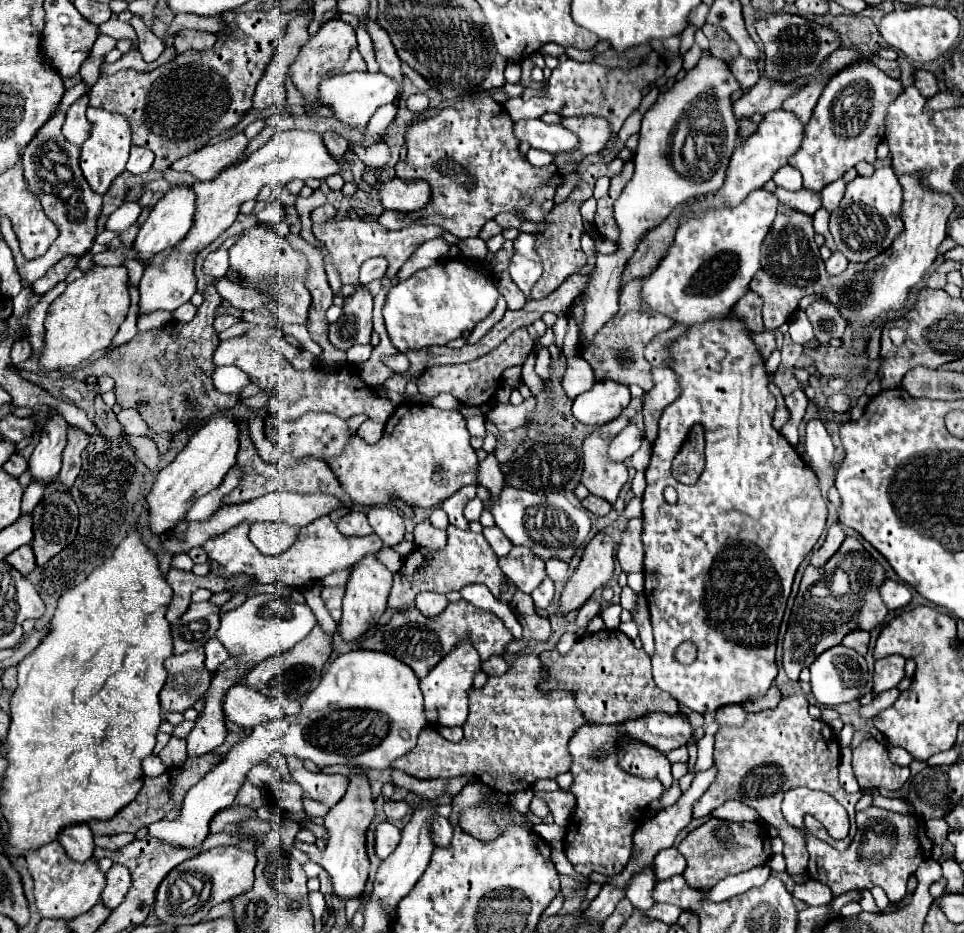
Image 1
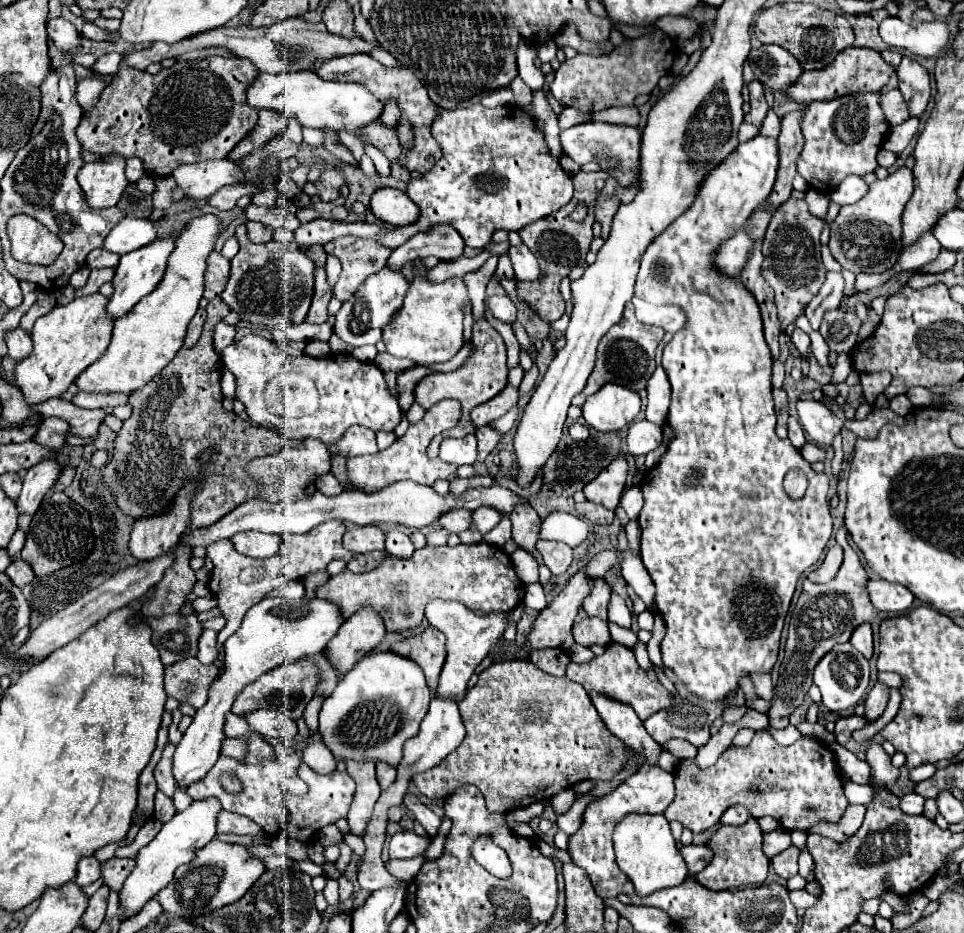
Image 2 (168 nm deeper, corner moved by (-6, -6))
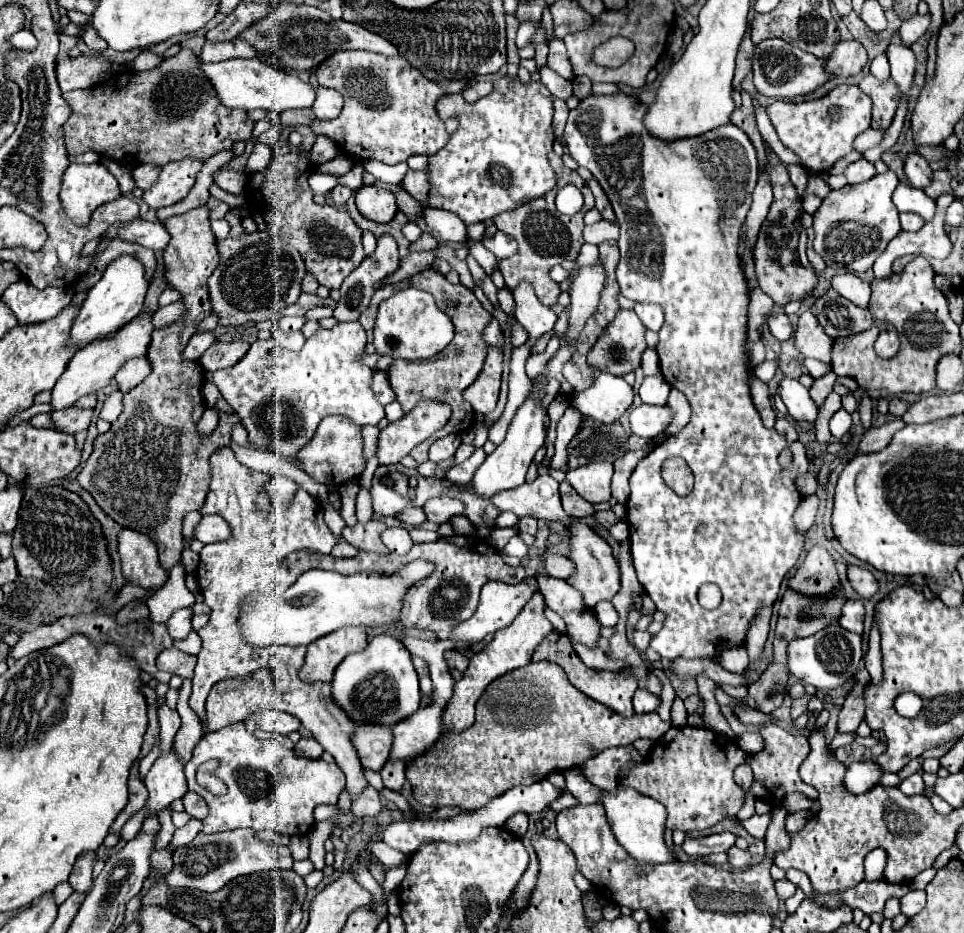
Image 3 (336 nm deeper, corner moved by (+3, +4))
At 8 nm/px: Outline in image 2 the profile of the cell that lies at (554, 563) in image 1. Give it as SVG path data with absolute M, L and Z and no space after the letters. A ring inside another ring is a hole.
M539 540L537 542L537 550L541 552L545 566L555 574L563 574L567 572L567 568L573 562L573 550L567 544L561 542L547 542L547 540Z

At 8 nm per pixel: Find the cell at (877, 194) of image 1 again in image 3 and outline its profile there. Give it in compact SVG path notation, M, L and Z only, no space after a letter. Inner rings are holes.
M888 170L886 174L876 174L868 182L844 186L842 190L832 190L822 200L822 206L812 214L812 228L816 232L814 250L822 256L826 268L854 274L862 274L868 268L872 268L874 260L900 232L898 210L892 204L892 192L898 186L898 182L898 176L892 170Z

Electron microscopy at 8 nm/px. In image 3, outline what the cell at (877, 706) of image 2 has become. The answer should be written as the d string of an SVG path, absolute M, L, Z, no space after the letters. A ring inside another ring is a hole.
M854 686L852 692L846 696L846 702L838 714L838 732L850 734L856 732L860 722L864 720L864 686Z

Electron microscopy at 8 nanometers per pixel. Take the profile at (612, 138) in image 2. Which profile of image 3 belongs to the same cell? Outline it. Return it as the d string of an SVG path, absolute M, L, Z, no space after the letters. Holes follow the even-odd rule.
M624 92L612 94L612 96L588 96L584 100L580 100L578 108L570 110L568 116L568 124L564 130L564 138L566 138L566 146L570 156L578 162L578 166L588 168L594 178L598 180L598 184L602 186L602 190L606 192L618 222L620 222L620 262L616 266L616 280L620 284L620 292L634 300L634 302L650 302L650 304L658 304L664 310L664 326L660 330L660 342L656 346L658 356L660 356L660 368L662 374L666 378L666 382L674 388L678 388L680 392L686 394L690 406L692 406L692 420L682 428L682 432L668 436L664 444L656 446L632 472L630 476L630 498L628 498L628 526L630 526L630 544L632 544L632 558L634 558L634 568L638 572L640 584L644 586L644 590L648 592L648 596L652 598L652 602L656 604L656 608L660 612L666 612L666 620L664 620L664 628L654 636L654 640L650 642L650 648L656 650L662 658L674 660L676 656L684 656L684 658L716 658L720 652L728 650L728 648L736 648L742 646L746 642L746 632L748 632L748 624L754 618L756 610L762 606L772 606L780 584L784 580L784 576L788 574L788 570L796 564L800 552L802 552L802 544L804 544L804 534L798 534L794 522L792 522L792 514L798 508L802 496L798 494L794 480L798 474L808 472L808 456L806 456L806 448L800 442L792 442L788 444L778 432L764 428L752 398L750 398L750 386L748 386L748 356L746 356L746 310L750 304L748 298L748 286L746 286L746 278L742 272L742 262L740 262L740 254L738 254L738 244L740 244L740 228L746 220L746 214L750 210L752 204L752 190L756 186L758 180L758 160L756 160L756 150L752 146L752 142L748 140L748 136L736 128L734 124L724 124L722 128L714 128L702 136L692 136L686 140L672 140L672 142L662 142L656 136L650 136L650 132L646 132L646 126L642 124L646 116L646 106L634 98L628 96ZM790 448L792 452L792 464L788 468L782 468L778 464L778 454L780 450ZM670 456L680 456L688 462L692 474L694 474L694 490L688 496L678 496L672 488L668 488L664 484L664 480L660 478L660 466L666 458ZM704 582L714 582L720 586L722 590L722 604L716 610L706 610L700 606L698 602L698 588Z

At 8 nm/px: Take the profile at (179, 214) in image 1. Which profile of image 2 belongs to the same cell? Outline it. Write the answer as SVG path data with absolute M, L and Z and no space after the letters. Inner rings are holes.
M169 234L169 236L165 236L165 238L155 238L149 246L143 246L143 248L139 248L139 250L133 250L133 252L121 256L121 262L119 262L119 266L115 268L115 278L113 278L115 292L113 292L113 296L109 298L109 306L107 306L107 312L109 312L113 318L123 316L123 314L129 312L143 296L147 296L149 292L155 290L155 286L161 282L161 278L163 278L163 274L165 274L167 258L171 256L171 250L175 248L175 242L177 242L177 236L175 236L175 234Z

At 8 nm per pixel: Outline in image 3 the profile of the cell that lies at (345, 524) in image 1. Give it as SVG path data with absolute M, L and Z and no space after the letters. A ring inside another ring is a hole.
M370 520L366 524L354 524L354 526L346 526L342 530L342 536L346 538L346 542L350 542L352 546L356 546L358 550L366 550L366 552L390 552L382 540L380 534L386 530L386 524L382 520Z

